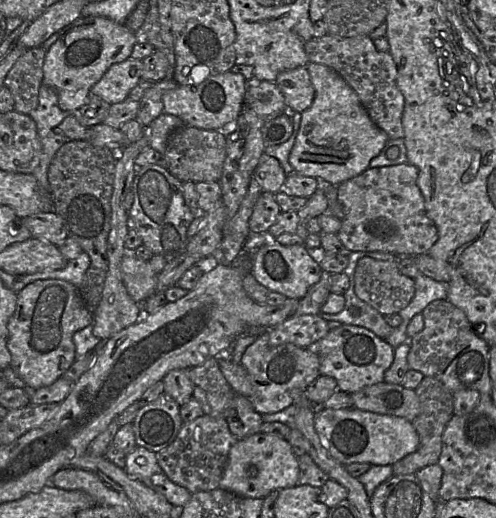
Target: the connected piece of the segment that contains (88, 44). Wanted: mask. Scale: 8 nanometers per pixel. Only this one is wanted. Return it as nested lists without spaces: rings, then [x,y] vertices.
[[[101,16],[79,17],[60,32],[60,38],[51,46],[45,56],[42,83],[55,89],[61,110],[73,113],[89,102],[90,89],[103,77],[111,65],[130,58],[138,39],[137,34],[130,31],[124,24]]]

